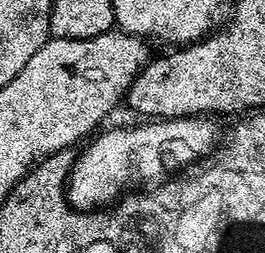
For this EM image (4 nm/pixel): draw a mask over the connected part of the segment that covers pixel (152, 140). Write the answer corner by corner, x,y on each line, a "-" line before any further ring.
206,116
177,117
144,122
134,128
103,129
81,154
76,168
74,164
71,169
66,184
68,203
77,210
107,205
104,204
107,200
115,201
132,182
161,181
166,172
175,173
178,168
208,155
218,138
218,130
210,120
213,119

